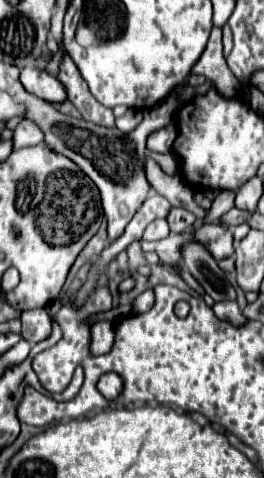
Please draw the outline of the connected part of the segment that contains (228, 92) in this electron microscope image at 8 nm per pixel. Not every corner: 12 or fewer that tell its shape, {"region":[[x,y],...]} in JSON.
{"region":[[213,28],[190,74],[207,76],[219,94],[235,98],[241,82],[225,64],[221,28]]}

